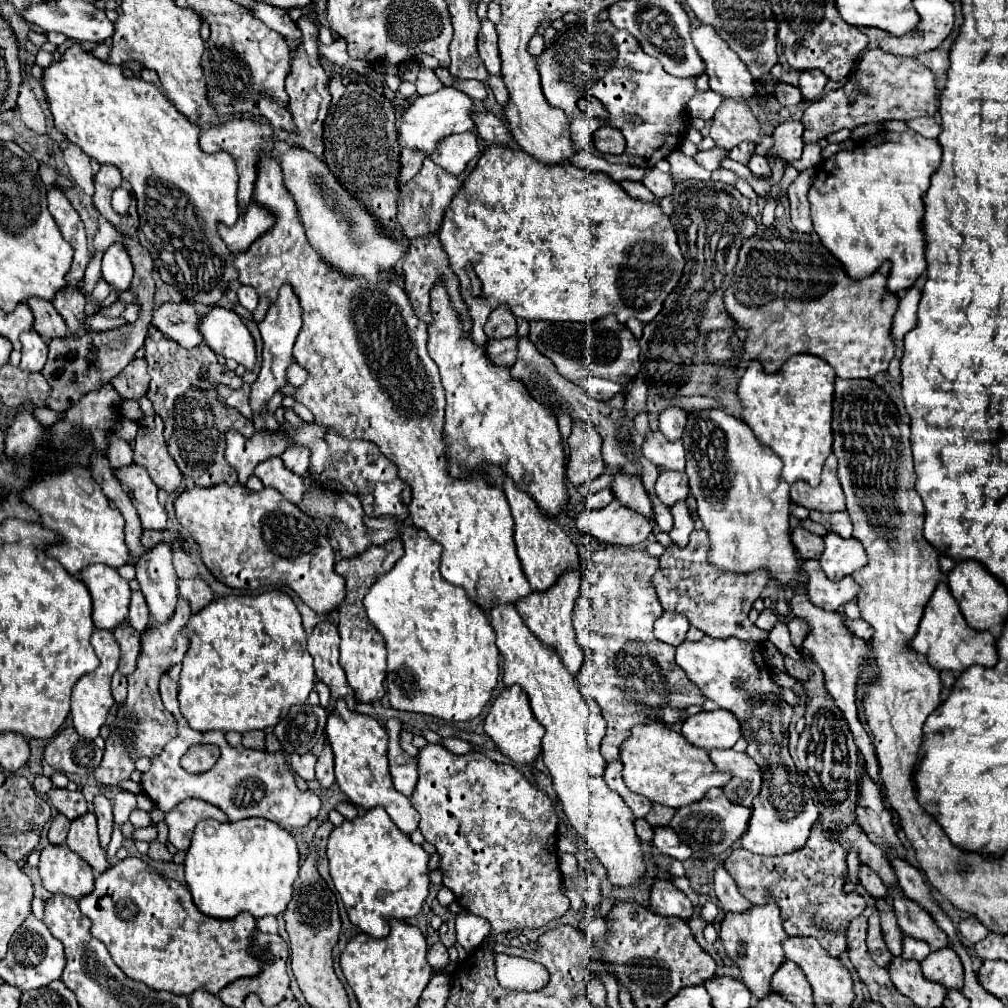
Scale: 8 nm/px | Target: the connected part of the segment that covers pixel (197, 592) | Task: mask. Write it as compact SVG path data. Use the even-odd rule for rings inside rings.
M195 577L195 579L179 579L179 597L189 601L191 613L197 613L213 599L213 593L205 581ZM197 601L199 601L199 609L197 609Z

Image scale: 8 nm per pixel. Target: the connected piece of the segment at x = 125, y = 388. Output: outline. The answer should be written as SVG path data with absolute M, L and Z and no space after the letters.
M145 359L131 361L131 371L121 371L117 377L111 379L111 385L123 399L139 399L147 393L149 387L149 373L147 373Z

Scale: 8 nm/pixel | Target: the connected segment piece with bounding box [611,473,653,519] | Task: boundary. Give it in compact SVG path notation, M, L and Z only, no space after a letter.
M615 473L615 481L611 491L617 495L621 505L641 513L643 517L653 517L649 495L645 493L641 481L637 477L625 477L625 473Z

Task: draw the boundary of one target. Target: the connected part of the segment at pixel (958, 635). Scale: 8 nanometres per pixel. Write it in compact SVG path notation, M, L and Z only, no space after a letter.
M947 583L937 585L933 597L925 605L925 615L923 615L923 619L919 623L919 631L917 631L917 635L913 637L913 641L909 645L917 653L925 655L927 661L939 671L949 669L949 671L961 673L961 671L969 669L971 665L993 667L997 663L997 659L999 659L995 637L991 633L981 633L981 631L969 629L969 625L961 617L959 605L957 605L955 597L951 595Z

